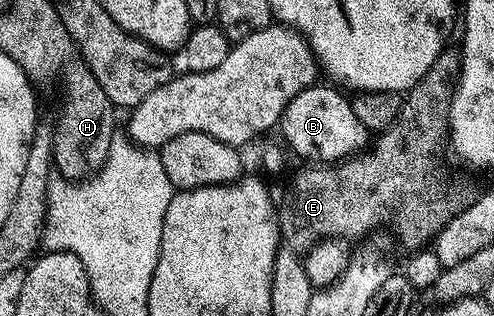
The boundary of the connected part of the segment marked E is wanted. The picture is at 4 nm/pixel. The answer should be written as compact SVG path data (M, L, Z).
M446 47L431 63L427 75L419 79L404 94L397 118L385 130L372 138L371 144L364 151L336 163L317 163L314 169L301 169L289 181L285 189L285 198L279 201L275 220L280 240L284 248L292 249L298 255L309 252L315 243L328 237L361 237L369 233L380 221L397 213L397 233L406 245L406 250L413 251L426 243L432 242L437 233L459 211L463 211L471 200L467 190L457 190L441 178L437 170L437 156L441 145L446 144L449 132L449 101L453 97L453 86L457 79L459 53L456 48Z

